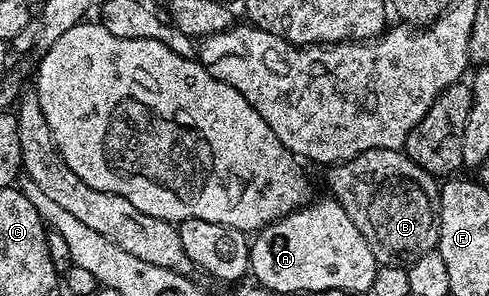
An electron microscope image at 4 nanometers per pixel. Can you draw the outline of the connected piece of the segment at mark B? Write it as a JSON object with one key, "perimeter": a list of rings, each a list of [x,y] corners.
{"perimeter":[[[373,149],[356,155],[351,161],[325,170],[329,196],[344,207],[348,219],[356,223],[356,231],[364,235],[372,255],[379,265],[405,265],[409,267],[420,255],[435,252],[438,247],[438,191],[439,182],[419,165],[397,149]]]}

